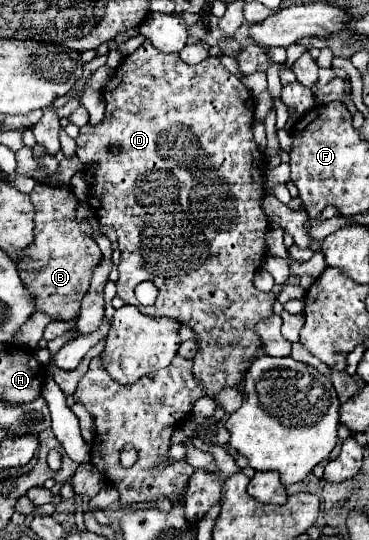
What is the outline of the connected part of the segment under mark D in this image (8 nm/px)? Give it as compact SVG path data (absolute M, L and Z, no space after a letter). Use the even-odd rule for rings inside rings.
M144 41L144 43L142 43L142 45L140 45L140 47L138 47L138 49L136 49L136 51L134 51L134 53L132 53L132 55L128 55L128 57L124 57L124 61L122 61L122 63L120 63L120 65L118 65L118 67L116 67L116 71L114 71L114 75L112 75L112 79L110 79L110 81L108 81L108 85L106 85L106 89L104 89L104 93L102 93L102 95L104 95L104 103L106 103L106 113L104 113L104 119L102 119L102 123L100 123L100 125L98 125L98 127L92 127L92 125L86 125L86 127L82 127L82 129L80 129L80 135L78 135L78 139L76 139L76 145L78 145L78 149L76 149L76 155L78 155L78 157L80 157L80 161L84 161L84 163L92 163L92 167L90 167L90 169L88 169L88 171L86 171L86 181L88 181L88 187L90 187L90 193L88 193L88 203L90 203L90 207L92 207L92 211L94 211L94 215L96 215L96 219L98 219L98 223L102 223L102 225L110 225L110 227L114 227L114 231L116 231L116 235L118 235L118 247L120 247L120 253L122 253L122 257L120 257L120 265L118 265L118 271L120 271L120 277L118 277L118 281L116 281L116 287L118 287L118 291L116 291L116 295L118 295L118 297L120 297L120 299L122 299L122 301L124 301L124 303L128 303L128 305L136 305L136 307L138 307L138 309L140 309L140 311L142 311L142 313L146 313L146 315L150 315L150 317L168 317L168 319L178 319L178 321L180 321L180 323L184 323L184 325L186 325L186 327L190 327L190 329L192 329L192 331L194 331L194 333L196 333L196 341L198 341L198 353L196 353L196 357L194 357L194 367L192 367L192 373L194 373L194 379L196 379L196 381L198 381L198 385L200 385L200 387L202 387L202 391L204 391L204 395L206 395L206 397L210 397L210 399L214 399L214 397L216 397L216 395L218 395L218 393L220 393L220 391L222 391L222 389L226 389L226 387L234 387L234 385L236 385L236 383L238 383L238 381L240 381L240 379L242 379L242 375L238 375L238 373L240 373L240 371L242 371L242 369L244 369L244 367L246 367L246 361L248 361L248 357L250 357L250 355L252 355L252 353L254 353L254 351L256 351L256 347L260 347L260 339L258 339L258 333L256 333L256 325L258 325L258 323L260 323L260 321L264 321L264 319L268 319L268 317L270 317L270 315L272 315L272 313L274 313L274 311L272 311L272 305L274 305L274 301L276 301L276 295L274 295L274 293L262 293L262 291L258 291L258 289L256 289L256 287L254 287L254 283L252 283L252 277L254 277L254 271L256 271L256 269L258 269L258 267L260 267L260 265L262 265L262 263L260 263L260 261L262 261L262 257L264 257L264 239L262 239L262 237L266 237L266 231L268 231L268 217L266 217L266 215L264 215L264 211L262 211L262 201L264 201L264 195L266 195L266 191L264 191L264 189L262 189L262 183L264 183L264 173L262 173L262 171L264 171L264 153L262 153L262 151L258 151L258 145L256 145L256 141L254 141L254 137L252 137L252 129L250 129L250 127L252 127L252 117L254 117L254 105L252 105L252 95L250 95L250 91L248 91L248 89L246 89L246 87L244 87L244 83L242 83L242 81L240 81L240 79L238 79L238 77L234 77L234 75L232 75L232 73L228 73L228 71L226 71L226 69L224 69L224 65L222 65L222 63L220 63L220 61L218 61L218 59L216 59L216 57L208 57L208 59L204 59L204 61L202 61L202 63L198 63L198 65L188 65L188 63L184 63L184 61L182 61L182 59L180 59L180 55L178 55L178 53L170 53L170 55L166 55L166 53L162 53L162 51L158 51L158 49L156 49L156 47L154 47L154 45L152 45L152 43L150 43L150 41ZM112 143L116 143L116 145L118 145L118 151L110 151L110 149L108 149L108 145L112 145ZM204 157L208 157L208 163L206 163L206 165L210 165L210 167L202 167L202 169L200 169L200 167L198 167L198 165L204 165L204 163L202 163L202 161L204 161ZM174 169L188 169L188 177L184 177L184 181L178 181L178 177L176 177L176 173L174 173ZM212 171L218 171L218 173L220 173L220 177L214 177L214 179L212 179L212 177L208 177L208 173L212 173ZM144 279L148 279L148 281L152 281L152 283L154 283L154 285L156 285L156 287L158 287L158 291L160 291L160 293L158 293L158 299L156 299L156 303L154 303L154 305L152 305L152 307L142 307L142 305L140 305L140 303L138 303L138 299L136 299L136 297L134 297L134 287L136 287L136 285L138 285L138 283L142 283L142 281L144 281Z

